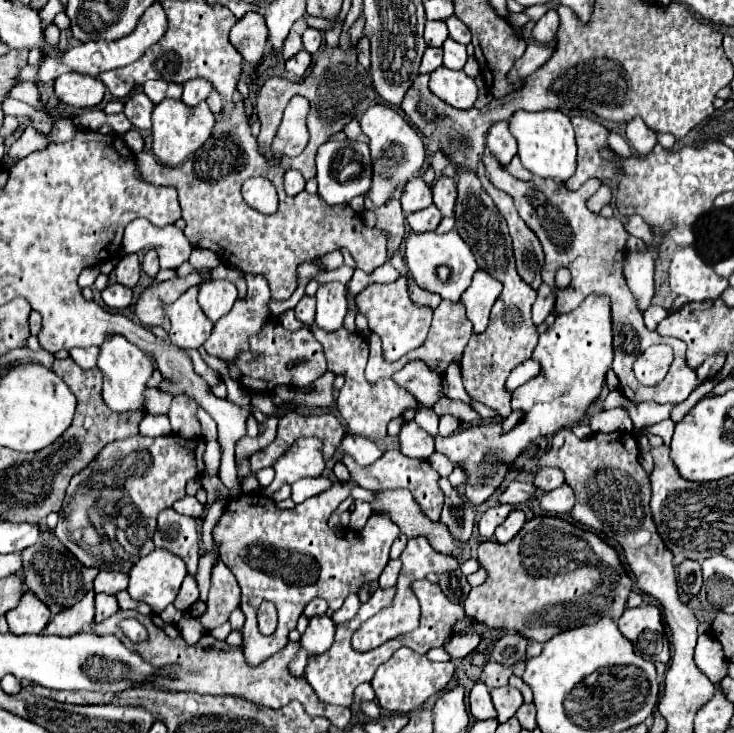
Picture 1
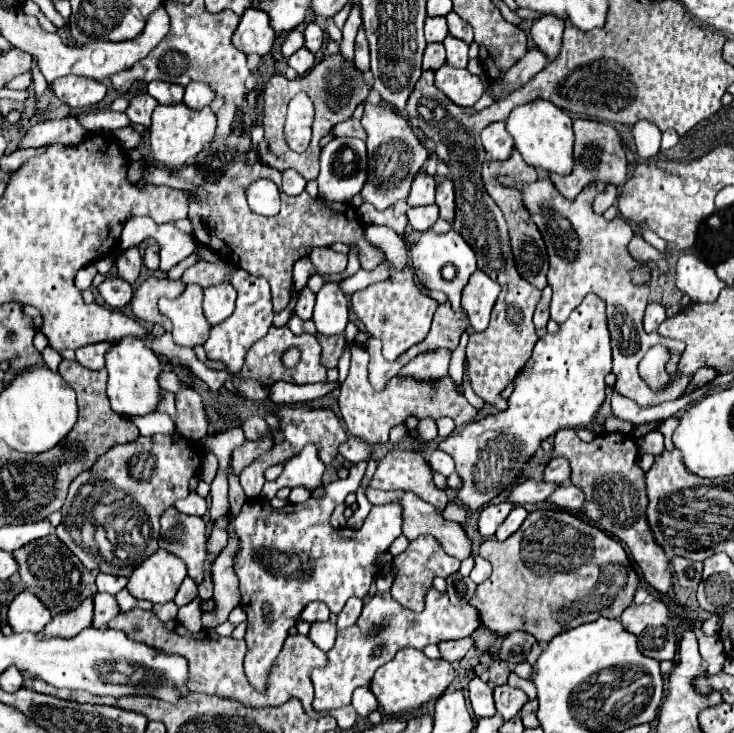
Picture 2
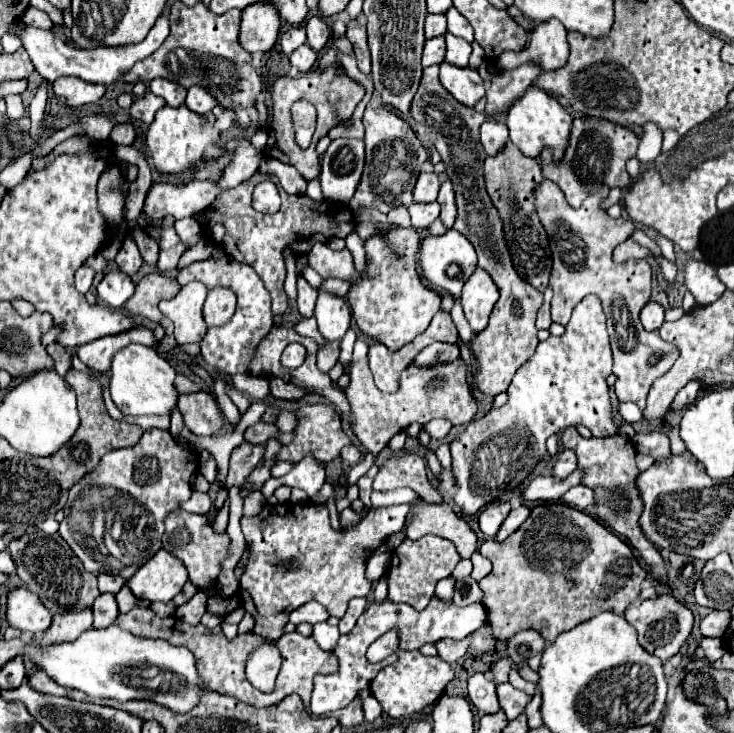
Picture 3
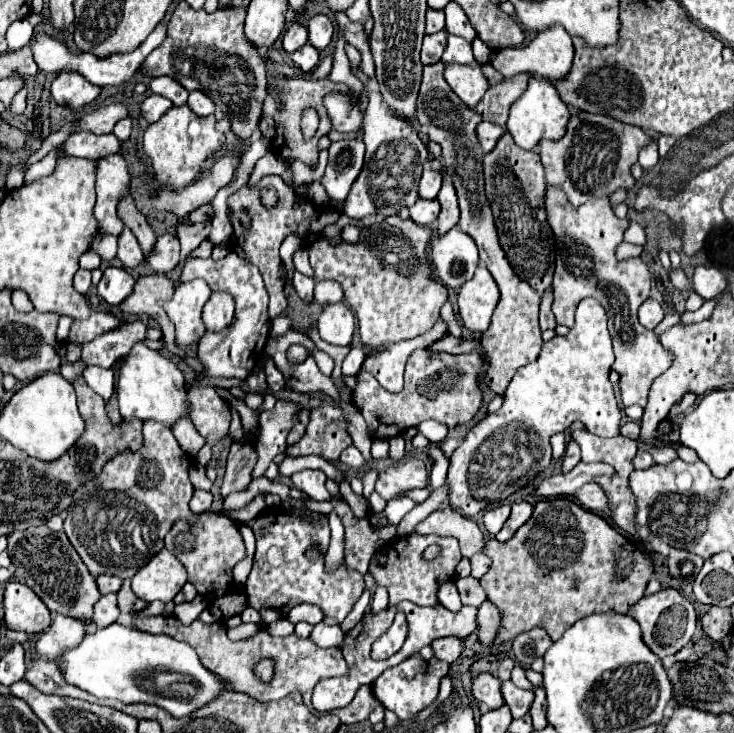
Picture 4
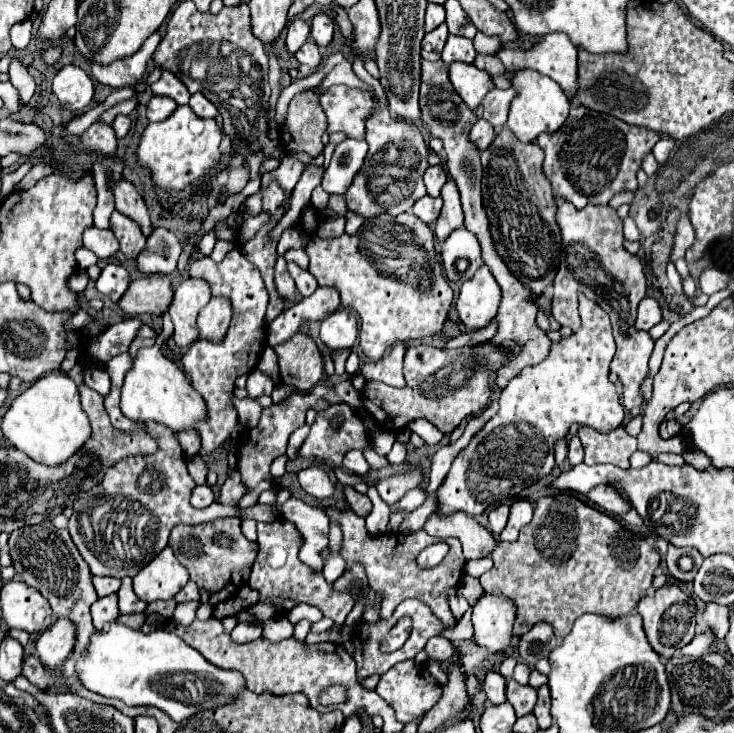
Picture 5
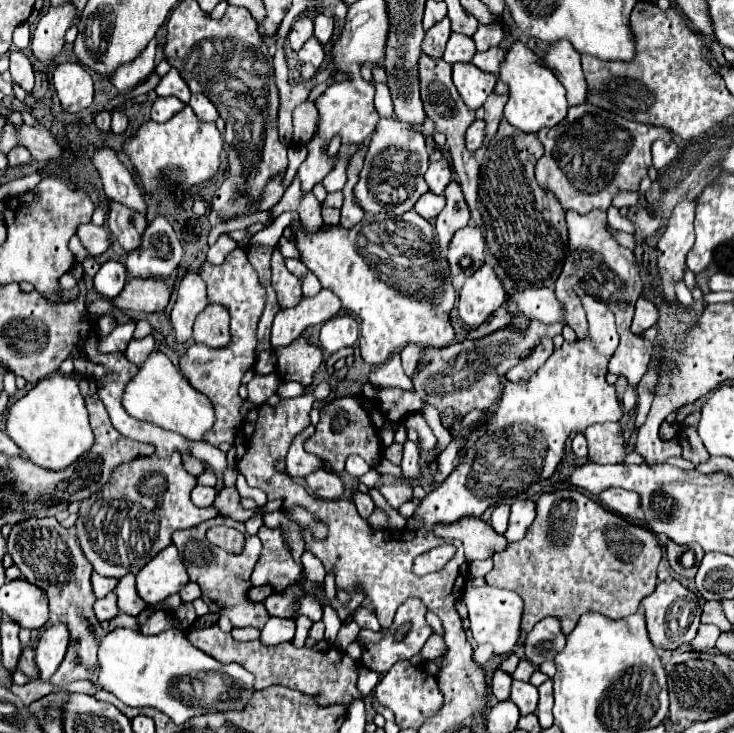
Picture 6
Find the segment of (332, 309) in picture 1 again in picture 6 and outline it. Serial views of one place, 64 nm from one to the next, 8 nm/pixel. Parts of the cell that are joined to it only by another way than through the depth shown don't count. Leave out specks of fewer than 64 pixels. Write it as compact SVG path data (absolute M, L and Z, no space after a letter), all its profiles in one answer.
M334 316L320 330L320 344L322 350L328 354L352 346L356 338L358 338L358 322L352 316Z

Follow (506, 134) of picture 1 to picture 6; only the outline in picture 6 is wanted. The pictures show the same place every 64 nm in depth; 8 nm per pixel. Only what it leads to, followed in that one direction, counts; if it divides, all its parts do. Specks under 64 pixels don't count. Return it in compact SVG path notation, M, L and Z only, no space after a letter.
M474 120L466 130L466 148L470 152L478 150L482 146L482 136L484 136L484 120Z

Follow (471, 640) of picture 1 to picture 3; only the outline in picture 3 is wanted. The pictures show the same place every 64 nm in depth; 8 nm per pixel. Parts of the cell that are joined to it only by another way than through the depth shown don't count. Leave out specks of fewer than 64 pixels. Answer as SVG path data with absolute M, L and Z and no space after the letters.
M444 638L440 642L436 642L436 648L438 648L438 656L442 660L446 660L448 664L454 664L458 658L462 658L468 650L468 640L450 640L450 638Z

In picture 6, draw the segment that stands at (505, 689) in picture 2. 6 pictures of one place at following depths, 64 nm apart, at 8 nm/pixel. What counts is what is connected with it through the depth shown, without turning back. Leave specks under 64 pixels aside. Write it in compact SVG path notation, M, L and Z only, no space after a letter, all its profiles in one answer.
M512 682L512 694L510 700L520 708L520 714L532 714L536 712L538 704L538 688L530 682Z

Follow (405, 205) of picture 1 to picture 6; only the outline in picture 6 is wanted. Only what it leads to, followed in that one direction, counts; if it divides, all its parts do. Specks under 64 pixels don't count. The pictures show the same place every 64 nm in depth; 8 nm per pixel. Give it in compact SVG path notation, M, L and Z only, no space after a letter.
M442 158L438 162L430 162L424 178L426 178L426 182L434 194L442 194L444 188L450 184L450 178L452 178L450 162L446 158Z

